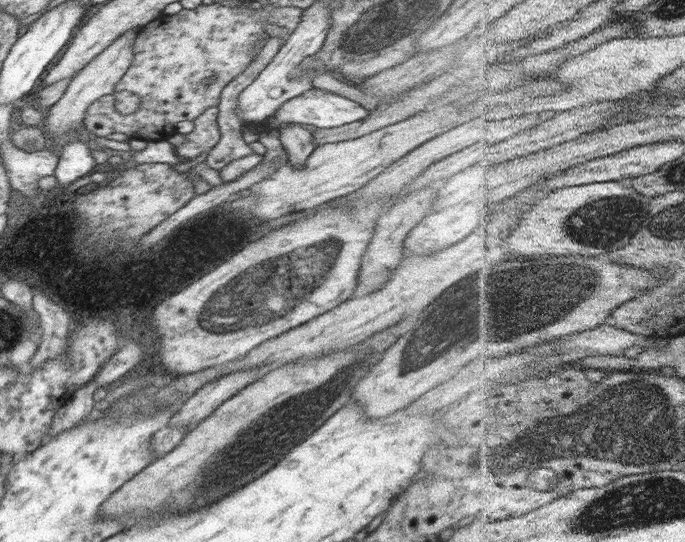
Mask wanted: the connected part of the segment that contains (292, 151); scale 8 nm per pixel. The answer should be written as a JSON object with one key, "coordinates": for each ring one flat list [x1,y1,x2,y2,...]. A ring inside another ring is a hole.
{"coordinates":[[281,123,277,128,280,142,287,156,288,162,295,167,303,167,308,155,315,149,312,129,296,123]]}

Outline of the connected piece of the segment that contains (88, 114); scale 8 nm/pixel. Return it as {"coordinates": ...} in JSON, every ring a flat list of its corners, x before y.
{"coordinates":[[212,3,209,5,200,5,193,9,182,9,175,15,161,14,152,22,142,26,142,30,140,30,140,32,137,34,135,45,132,47,133,58,131,60,131,65,124,73,124,77,120,80,120,83,118,83,118,85,116,85,114,88,114,90,118,92,120,92,120,90,128,90,134,94,138,94,138,96,140,96,139,108,132,114,121,114,120,112,116,111,116,108,114,107,116,99,113,93,102,96,98,100,94,101,85,112,83,122,84,131,88,134,99,135,100,137,110,136,110,134,126,134,126,136,130,136,130,138,141,138,146,141,167,141,168,138,174,134,174,132,177,132,177,122,182,122,183,120,194,122,194,120,198,118,200,114,204,113,207,108,210,108,210,106,217,106,224,86,230,84,230,82,232,82,232,80,234,80,234,78,236,78,254,60,254,56,252,56,252,53,250,53,249,50,256,42,262,40,266,35,268,35,266,31,264,31,264,24,270,23,269,20,267,20,269,12,276,7,278,6,268,4,267,6,264,6,263,9,256,10,252,9,251,6,228,7,223,6,220,3]]}

